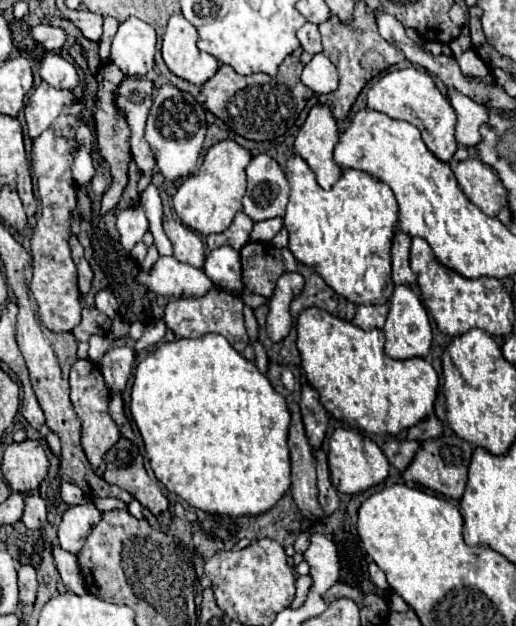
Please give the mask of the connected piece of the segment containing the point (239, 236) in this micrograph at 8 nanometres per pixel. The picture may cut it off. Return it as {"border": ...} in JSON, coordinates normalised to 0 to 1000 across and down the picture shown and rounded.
{"border":[[[461,340],[438,369],[403,375],[399,391],[403,391],[403,398],[422,398],[430,391],[446,391],[450,398],[465,401],[484,385],[488,359],[492,359],[492,353],[484,347],[477,347],[473,340]]]}

